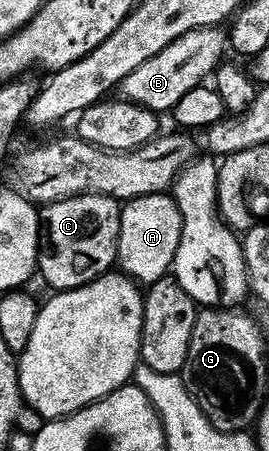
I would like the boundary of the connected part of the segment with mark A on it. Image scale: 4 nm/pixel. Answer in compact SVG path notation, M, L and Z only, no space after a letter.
M166 192L136 196L121 203L116 266L139 284L149 284L171 273L182 235L182 217L176 200Z

